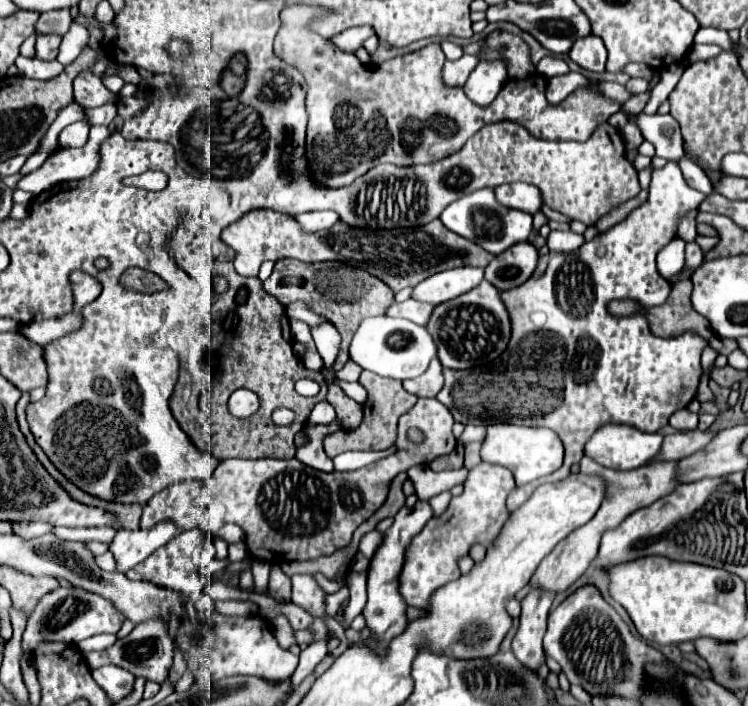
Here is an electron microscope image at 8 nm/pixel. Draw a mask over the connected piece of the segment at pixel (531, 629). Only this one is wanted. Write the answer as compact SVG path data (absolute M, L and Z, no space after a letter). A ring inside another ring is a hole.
M533 589L523 601L521 601L521 625L519 631L511 643L511 649L515 657L529 669L537 671L543 659L543 635L547 629L547 615L551 609L551 603L555 599L553 591L541 591Z

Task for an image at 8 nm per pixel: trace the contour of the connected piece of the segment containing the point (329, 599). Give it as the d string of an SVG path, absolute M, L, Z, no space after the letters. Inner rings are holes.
M344 584L340 591L337 591L337 593L327 594L325 600L327 615L329 617L335 617L340 609L341 604L348 597L349 589L346 584Z

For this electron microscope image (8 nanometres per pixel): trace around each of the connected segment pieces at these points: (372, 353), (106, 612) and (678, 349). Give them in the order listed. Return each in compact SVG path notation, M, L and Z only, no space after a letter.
M381 315L381 317L367 317L361 321L349 345L349 357L367 371L373 371L381 377L403 381L425 373L429 361L437 357L437 347L433 345L433 339L429 337L425 327L415 325L413 321L407 319L393 319Z
M57 587L37 601L31 617L27 619L27 629L21 637L21 649L23 653L31 655L37 649L37 645L45 641L79 643L91 635L117 633L123 621L125 617L121 615L121 611L101 595L89 593L79 587Z
M669 161L663 169L655 169L653 175L651 175L651 185L649 185L649 197L647 201L633 209L629 213L629 217L617 225L613 225L609 231L597 235L593 241L585 243L579 251L575 253L547 253L545 257L539 257L539 263L537 263L537 269L535 273L529 277L529 281L525 281L521 287L513 287L509 291L501 291L501 301L509 313L509 319L511 319L511 339L509 339L509 345L507 349L501 353L501 357L497 357L491 365L487 365L487 373L485 373L485 367L473 367L473 369L443 369L443 377L445 377L445 383L443 383L443 389L437 393L437 401L443 403L455 421L459 423L483 423L483 425L489 425L489 423L515 423L515 425L527 425L527 427L549 427L553 429L561 441L563 441L563 447L565 447L565 461L561 465L561 469L557 469L555 473L551 475L545 475L537 481L531 481L527 485L521 485L521 487L515 487L509 497L507 497L507 509L509 511L515 511L519 505L523 505L533 489L537 489L537 485L543 485L543 483L557 483L557 481L563 481L567 475L569 475L569 469L571 465L579 463L581 457L583 457L583 445L585 441L593 435L593 431L597 431L597 427L605 425L605 423L627 423L627 425L633 425L645 433L657 433L661 427L667 425L669 417L677 411L677 409L683 409L687 407L695 395L697 395L697 387L699 387L699 381L701 381L701 375L703 375L703 369L701 369L701 353L705 349L705 341L701 341L701 337L697 337L695 333L683 333L681 337L675 337L675 339L661 339L661 337L655 337L651 331L649 331L649 325L645 323L645 317L611 317L607 313L607 303L611 299L635 299L639 301L641 305L645 307L655 307L655 305L661 305L665 303L667 295L669 295L669 285L659 273L657 273L657 267L655 267L655 255L675 237L675 231L677 231L677 217L681 217L681 213L687 213L689 209L697 209L699 203L705 199L703 193L691 189L685 179L681 177L681 169L677 169L677 165L673 161Z

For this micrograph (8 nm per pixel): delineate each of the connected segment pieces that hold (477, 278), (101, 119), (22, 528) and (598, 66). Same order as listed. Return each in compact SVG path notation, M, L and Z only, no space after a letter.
M457 267L457 269L447 269L441 273L435 273L421 281L411 297L421 303L431 303L439 305L445 303L453 297L459 297L473 287L477 287L483 281L483 269L477 267Z
M87 109L87 115L89 115L89 123L91 125L109 125L117 111L115 109Z
M11 523L11 525L15 533L23 539L35 539L51 531L51 525L45 525L45 523Z
M595 35L577 39L569 49L569 57L571 57L571 61L575 61L579 67L583 67L587 71L593 71L593 73L605 71L605 61L607 61L605 45Z

